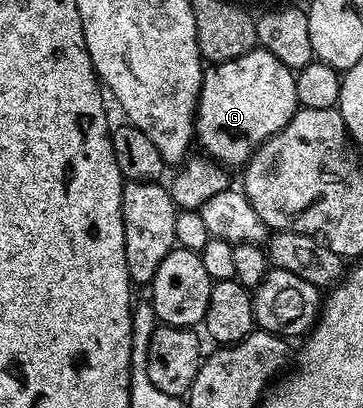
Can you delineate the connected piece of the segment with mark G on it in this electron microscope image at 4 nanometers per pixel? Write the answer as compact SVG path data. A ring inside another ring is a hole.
M260 47L252 49L239 59L223 61L206 68L205 78L201 80L201 96L197 98L196 144L201 144L205 148L202 150L208 156L226 167L244 166L253 158L253 153L269 137L274 137L297 112L299 106L295 91L296 82L294 70L279 63L279 59L271 55L271 51Z

